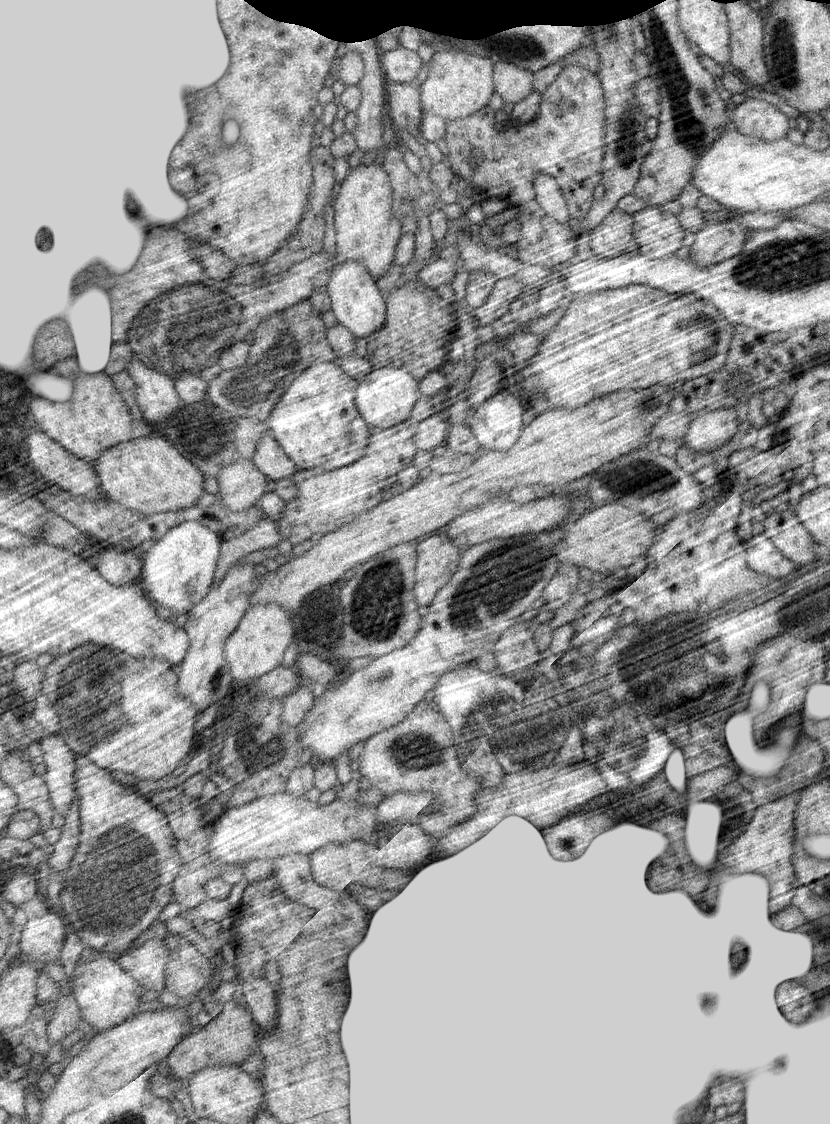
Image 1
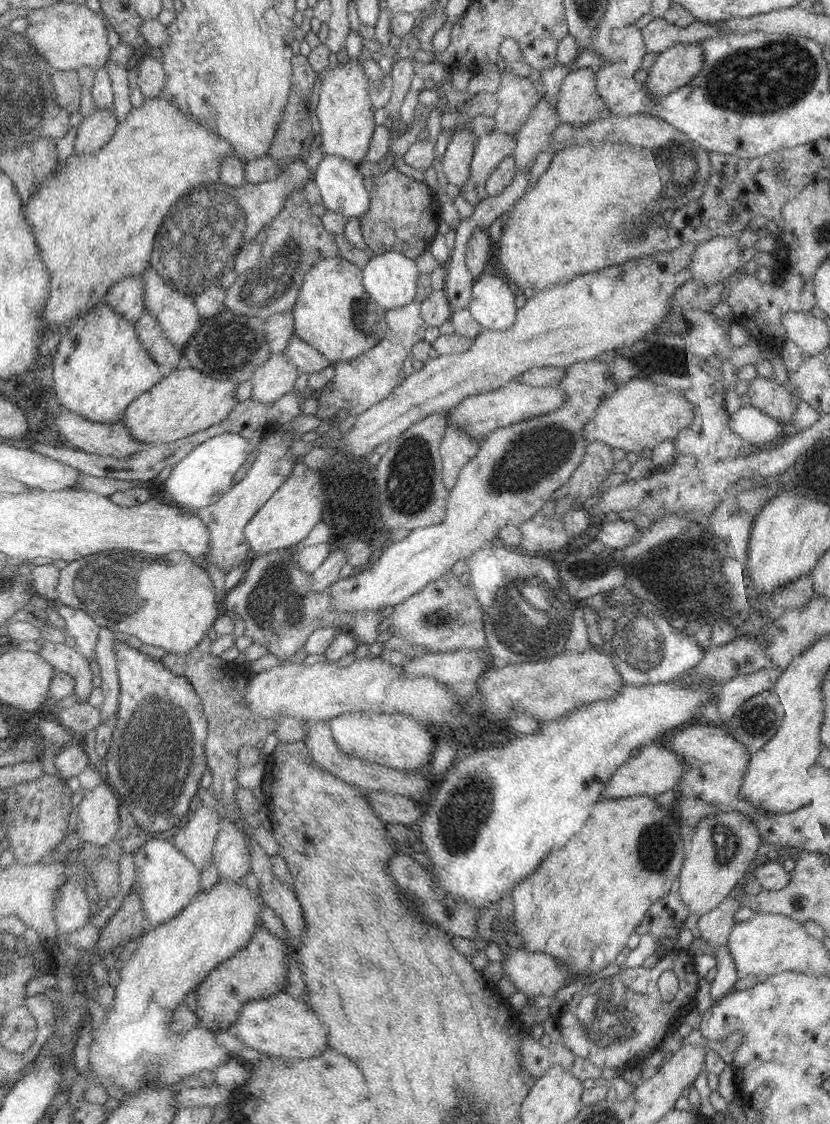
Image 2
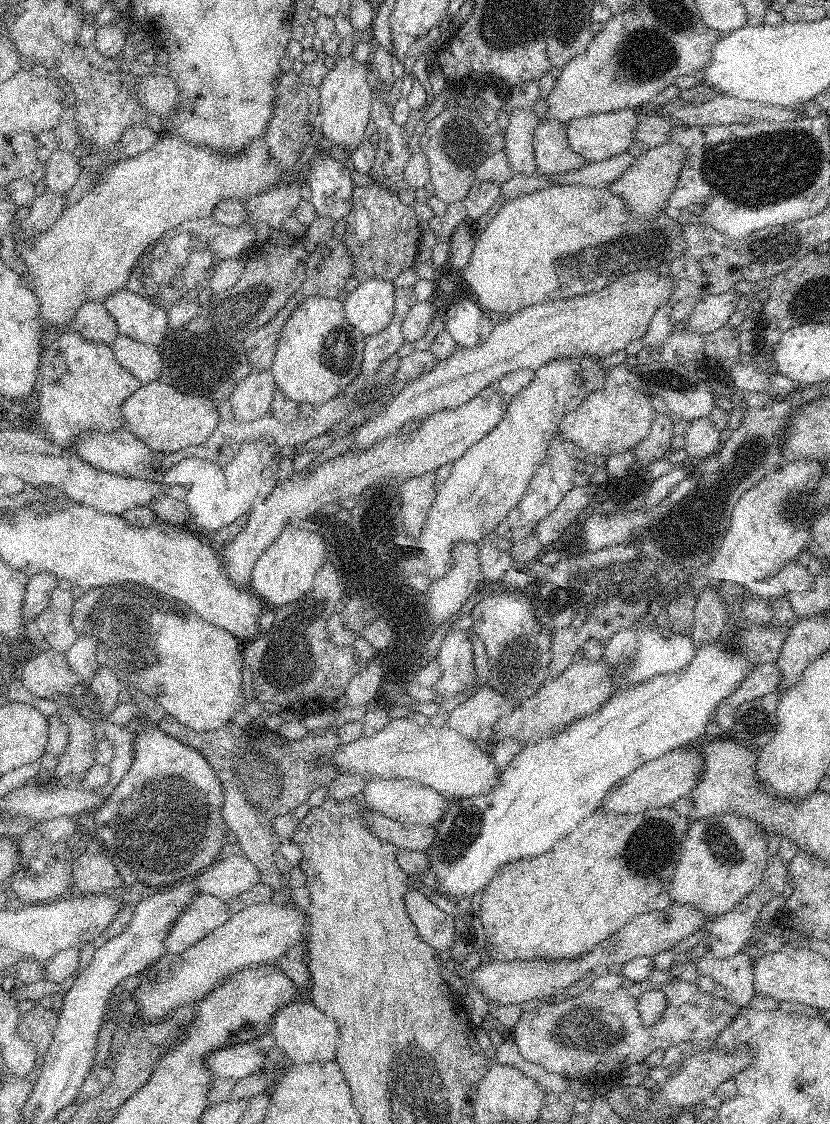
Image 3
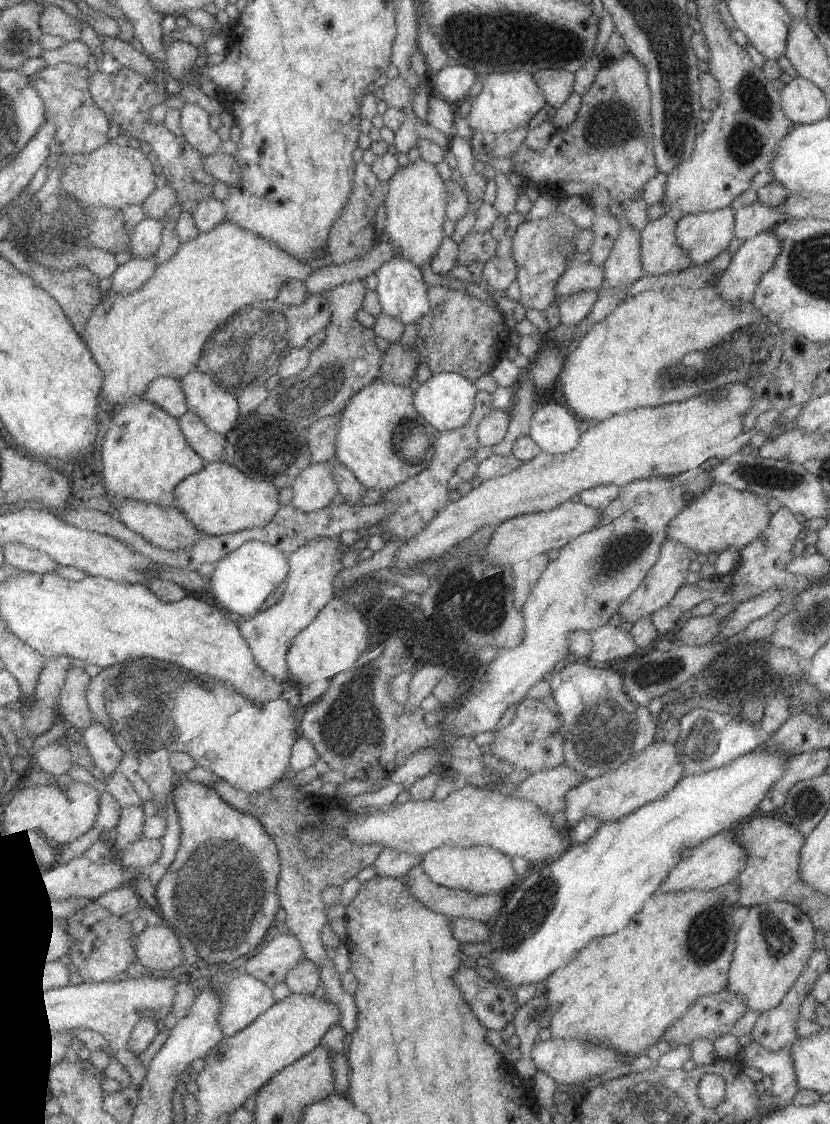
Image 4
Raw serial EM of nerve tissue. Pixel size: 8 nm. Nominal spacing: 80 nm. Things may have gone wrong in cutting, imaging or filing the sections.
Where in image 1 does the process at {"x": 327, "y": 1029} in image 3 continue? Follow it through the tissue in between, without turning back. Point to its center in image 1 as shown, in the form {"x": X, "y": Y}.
{"x": 229, "y": 1095}

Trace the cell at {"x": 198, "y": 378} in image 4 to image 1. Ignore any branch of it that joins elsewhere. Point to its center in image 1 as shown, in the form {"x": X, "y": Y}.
{"x": 159, "y": 395}

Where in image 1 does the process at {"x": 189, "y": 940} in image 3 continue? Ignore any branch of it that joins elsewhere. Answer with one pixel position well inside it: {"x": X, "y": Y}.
{"x": 109, "y": 996}

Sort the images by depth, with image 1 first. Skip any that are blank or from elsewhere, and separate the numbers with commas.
1, 2, 4, 3

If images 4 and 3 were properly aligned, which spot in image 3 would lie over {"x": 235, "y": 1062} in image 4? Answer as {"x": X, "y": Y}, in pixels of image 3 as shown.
{"x": 175, "y": 976}

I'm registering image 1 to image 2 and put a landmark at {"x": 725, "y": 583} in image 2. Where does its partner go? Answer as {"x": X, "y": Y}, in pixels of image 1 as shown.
{"x": 707, "y": 674}

